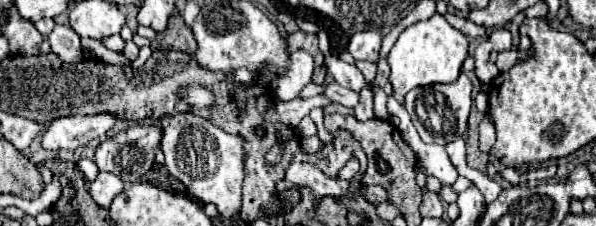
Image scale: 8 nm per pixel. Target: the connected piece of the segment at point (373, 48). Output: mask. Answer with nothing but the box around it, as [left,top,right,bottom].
[349,30,381,62]

